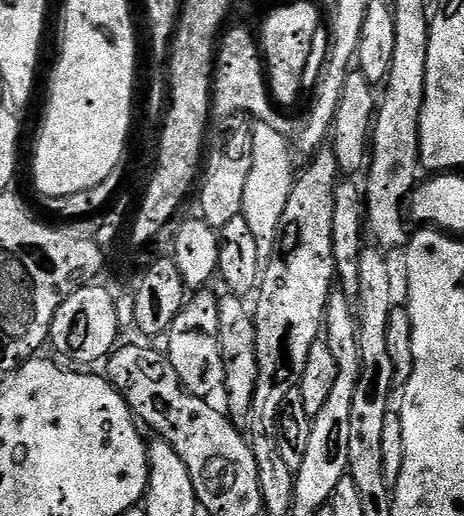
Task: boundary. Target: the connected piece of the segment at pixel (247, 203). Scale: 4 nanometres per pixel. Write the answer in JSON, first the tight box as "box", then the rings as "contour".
{"box":[241,122,296,266],"contour":[[[265,122],[253,123],[250,177],[243,189],[241,214],[250,226],[250,232],[258,245],[258,264],[267,266],[276,247],[282,209],[286,206],[292,183],[295,181],[296,167],[291,161],[287,137]]]}

